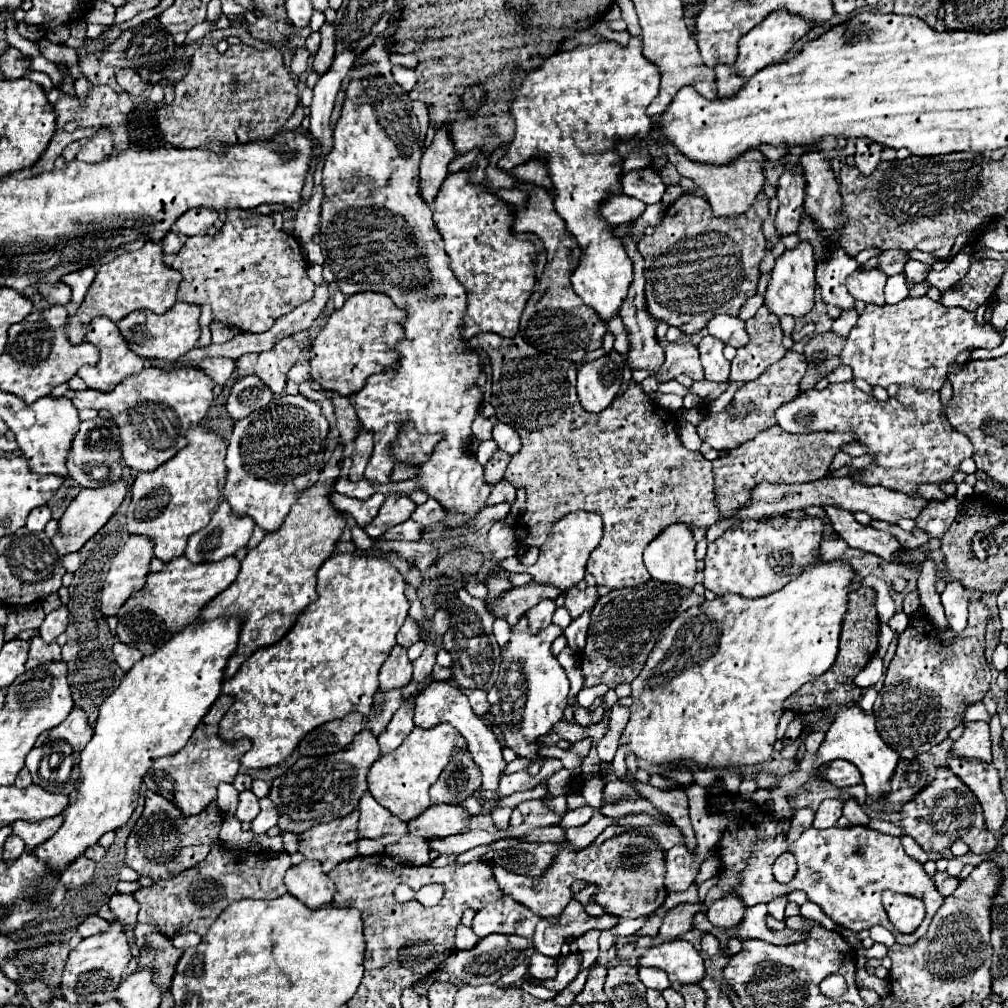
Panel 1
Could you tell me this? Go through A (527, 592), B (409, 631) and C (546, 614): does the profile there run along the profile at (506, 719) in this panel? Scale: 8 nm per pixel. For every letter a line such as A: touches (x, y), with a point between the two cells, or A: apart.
A: touches (518, 620)
B: apart
C: touches (530, 628)

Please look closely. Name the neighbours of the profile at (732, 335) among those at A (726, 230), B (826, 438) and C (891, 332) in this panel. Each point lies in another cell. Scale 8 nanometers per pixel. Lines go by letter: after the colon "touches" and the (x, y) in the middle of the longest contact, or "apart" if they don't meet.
A: touches (714, 316)
B: apart
C: apart

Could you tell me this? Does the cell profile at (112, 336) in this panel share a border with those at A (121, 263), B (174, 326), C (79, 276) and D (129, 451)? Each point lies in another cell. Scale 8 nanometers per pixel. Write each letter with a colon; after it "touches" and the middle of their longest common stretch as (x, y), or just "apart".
A: touches (97, 317)
B: touches (127, 343)
C: apart
D: touches (118, 384)

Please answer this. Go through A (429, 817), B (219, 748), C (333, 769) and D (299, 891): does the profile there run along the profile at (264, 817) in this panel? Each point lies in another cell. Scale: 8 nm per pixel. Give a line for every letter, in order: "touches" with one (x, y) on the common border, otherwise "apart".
A: apart
B: apart
C: touches (276, 808)
D: apart

